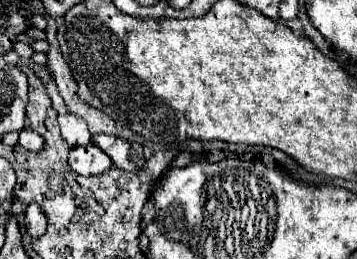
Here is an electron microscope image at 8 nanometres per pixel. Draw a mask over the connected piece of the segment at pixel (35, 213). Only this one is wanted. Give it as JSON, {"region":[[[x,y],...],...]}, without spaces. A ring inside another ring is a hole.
{"region":[[[36,203],[28,205],[28,209],[26,209],[26,223],[28,223],[28,233],[32,235],[32,239],[38,239],[46,231],[48,219],[46,219],[46,213],[42,211],[40,205],[36,205]]]}

